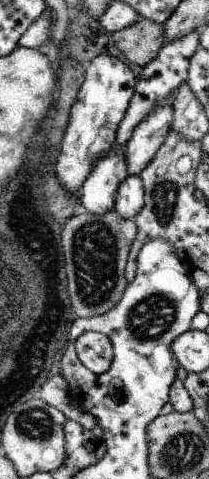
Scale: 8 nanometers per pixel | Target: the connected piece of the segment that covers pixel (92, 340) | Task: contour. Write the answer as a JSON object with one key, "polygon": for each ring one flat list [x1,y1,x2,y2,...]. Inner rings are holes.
{"polygon":[[93,331,84,332,75,344,78,358,84,366,103,374,113,360,113,347,108,336]]}

